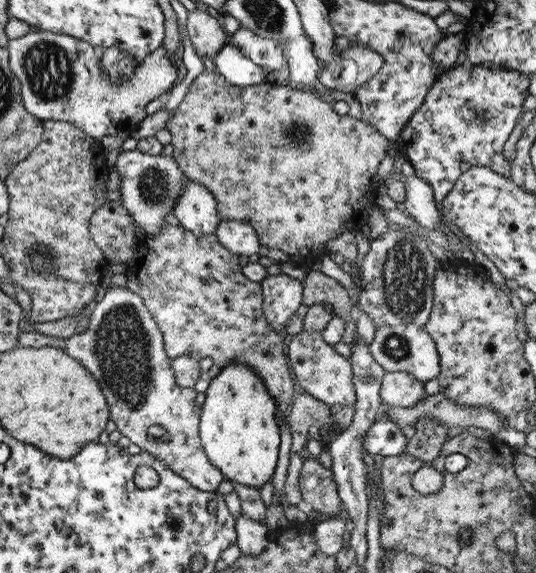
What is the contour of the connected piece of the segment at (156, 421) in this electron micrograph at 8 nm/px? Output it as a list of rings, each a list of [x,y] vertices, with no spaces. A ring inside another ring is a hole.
[[[111,285],[87,318],[88,329],[66,339],[36,331],[20,332],[16,347],[62,348],[94,376],[104,393],[109,419],[130,444],[154,456],[192,487],[200,491],[216,490],[226,477],[208,462],[198,437],[200,408],[194,401],[197,389],[180,387],[175,382],[160,331],[142,300],[125,287]]]

